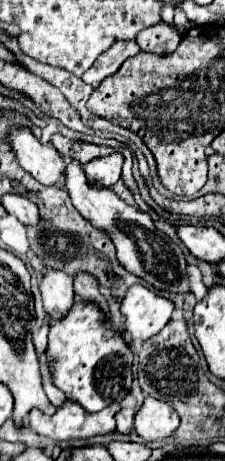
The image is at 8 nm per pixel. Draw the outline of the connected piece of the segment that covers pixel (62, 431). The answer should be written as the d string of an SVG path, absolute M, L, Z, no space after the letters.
M65 399L53 415L45 415L39 409L33 409L27 415L27 425L31 431L55 441L71 441L91 435L103 435L115 431L115 413L119 403L113 403L97 413L85 411L71 399Z

